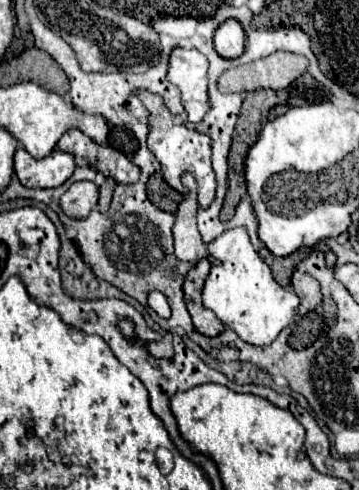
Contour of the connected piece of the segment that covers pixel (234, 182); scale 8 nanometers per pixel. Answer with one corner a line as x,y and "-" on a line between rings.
253,91
253,93
247,93
245,99
243,99
243,107
241,107
241,115
239,115
239,121
237,121
237,127
233,131
233,143
231,143
231,149
229,149
229,157
227,157
227,165
229,165
229,187
227,187
227,197
225,197
225,203
223,203
223,209
221,209
221,221
229,221
233,217
233,211
237,207
237,203
245,197
245,179
243,179
243,163
245,163
245,155
247,155
247,149
255,143
257,135
259,135
259,129
261,129
261,115
263,115
263,107
265,109
271,109
273,105
277,105
279,101
285,99
285,91

